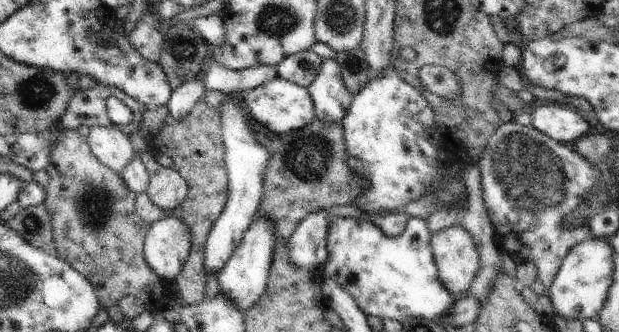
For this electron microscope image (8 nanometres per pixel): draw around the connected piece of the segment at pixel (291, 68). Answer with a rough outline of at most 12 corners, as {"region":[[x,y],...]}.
{"region":[[311,50],[275,66],[278,77],[309,88],[323,58]]}

